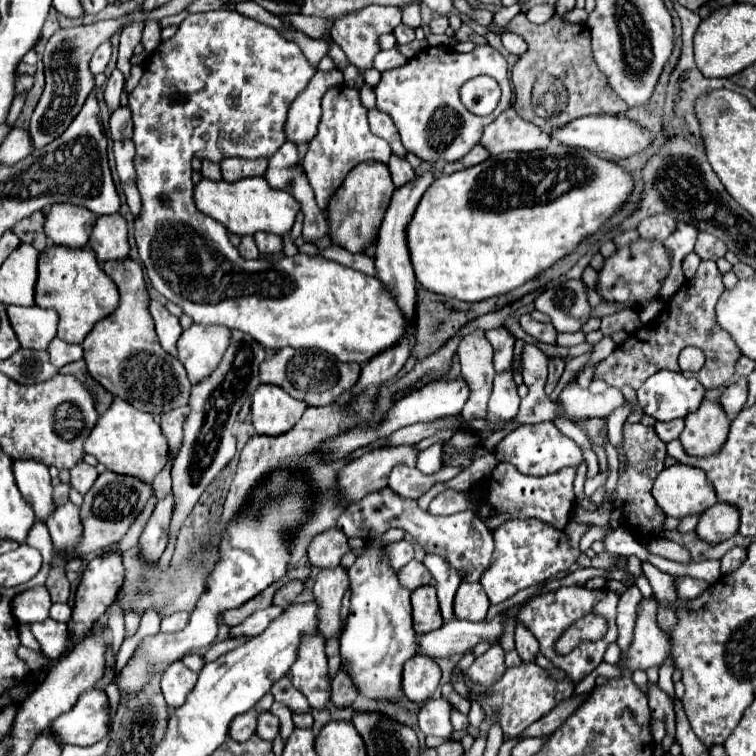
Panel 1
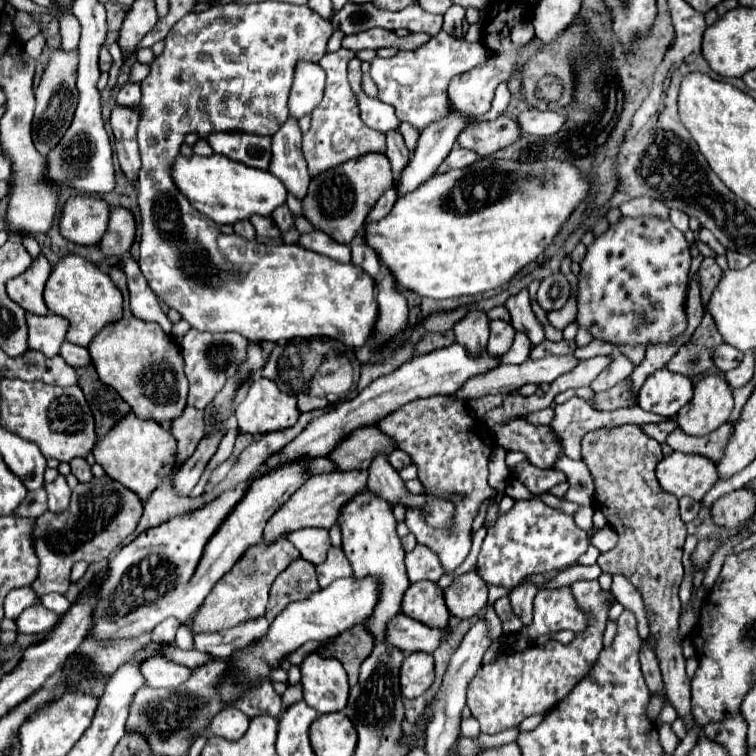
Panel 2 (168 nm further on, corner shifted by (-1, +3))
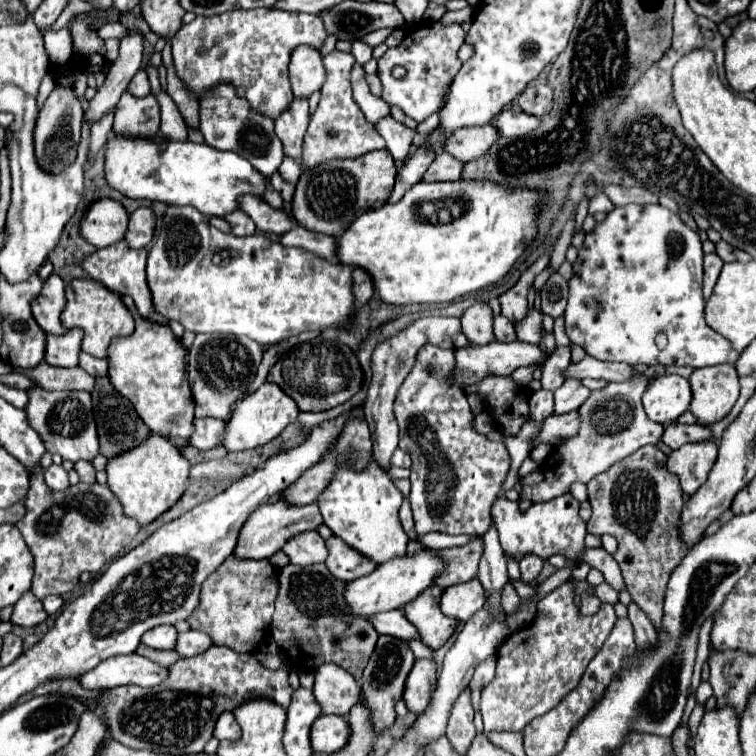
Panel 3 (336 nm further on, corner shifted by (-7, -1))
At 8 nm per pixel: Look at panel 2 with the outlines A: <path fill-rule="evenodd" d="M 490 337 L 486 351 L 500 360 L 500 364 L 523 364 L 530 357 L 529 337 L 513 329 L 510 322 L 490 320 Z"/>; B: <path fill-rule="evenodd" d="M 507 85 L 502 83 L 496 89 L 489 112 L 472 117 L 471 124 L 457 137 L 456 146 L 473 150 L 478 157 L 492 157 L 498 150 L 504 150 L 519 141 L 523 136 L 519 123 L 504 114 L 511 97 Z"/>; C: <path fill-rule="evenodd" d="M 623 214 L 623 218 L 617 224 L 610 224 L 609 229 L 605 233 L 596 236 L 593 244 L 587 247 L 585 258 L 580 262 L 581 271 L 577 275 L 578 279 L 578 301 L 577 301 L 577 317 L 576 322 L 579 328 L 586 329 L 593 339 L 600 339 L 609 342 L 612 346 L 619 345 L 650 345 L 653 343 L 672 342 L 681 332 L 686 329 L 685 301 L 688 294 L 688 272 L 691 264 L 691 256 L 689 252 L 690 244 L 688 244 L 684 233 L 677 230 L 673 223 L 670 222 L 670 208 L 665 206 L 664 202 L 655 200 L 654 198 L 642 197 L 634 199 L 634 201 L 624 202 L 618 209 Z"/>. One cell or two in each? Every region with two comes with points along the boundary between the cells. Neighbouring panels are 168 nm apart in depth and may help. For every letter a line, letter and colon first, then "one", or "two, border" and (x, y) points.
A: two, border (516, 331), (508, 350), (497, 357)
B: two, border (503, 114), (501, 113), (488, 121), (478, 121), (471, 124)
C: two, border (623, 217), (655, 216), (668, 219)

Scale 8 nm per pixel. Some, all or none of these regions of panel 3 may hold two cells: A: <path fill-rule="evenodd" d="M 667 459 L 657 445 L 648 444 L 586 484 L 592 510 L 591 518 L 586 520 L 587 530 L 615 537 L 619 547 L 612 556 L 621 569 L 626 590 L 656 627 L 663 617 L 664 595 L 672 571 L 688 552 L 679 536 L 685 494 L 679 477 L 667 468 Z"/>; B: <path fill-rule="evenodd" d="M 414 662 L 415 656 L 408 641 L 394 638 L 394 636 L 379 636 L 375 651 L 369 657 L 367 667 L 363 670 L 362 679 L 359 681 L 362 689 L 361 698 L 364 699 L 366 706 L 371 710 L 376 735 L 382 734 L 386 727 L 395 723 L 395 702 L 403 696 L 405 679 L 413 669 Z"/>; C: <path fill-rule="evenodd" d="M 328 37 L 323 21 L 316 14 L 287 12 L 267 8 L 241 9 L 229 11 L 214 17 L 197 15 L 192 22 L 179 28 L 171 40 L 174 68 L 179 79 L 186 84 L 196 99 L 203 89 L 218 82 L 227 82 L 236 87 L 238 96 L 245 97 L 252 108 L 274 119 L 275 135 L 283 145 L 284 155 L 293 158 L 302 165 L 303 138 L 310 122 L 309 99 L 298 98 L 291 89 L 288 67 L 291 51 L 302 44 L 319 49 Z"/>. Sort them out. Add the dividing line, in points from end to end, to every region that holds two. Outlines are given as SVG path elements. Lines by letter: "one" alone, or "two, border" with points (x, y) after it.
A: one
B: one
C: two, border (294, 95), (289, 105), (273, 118)

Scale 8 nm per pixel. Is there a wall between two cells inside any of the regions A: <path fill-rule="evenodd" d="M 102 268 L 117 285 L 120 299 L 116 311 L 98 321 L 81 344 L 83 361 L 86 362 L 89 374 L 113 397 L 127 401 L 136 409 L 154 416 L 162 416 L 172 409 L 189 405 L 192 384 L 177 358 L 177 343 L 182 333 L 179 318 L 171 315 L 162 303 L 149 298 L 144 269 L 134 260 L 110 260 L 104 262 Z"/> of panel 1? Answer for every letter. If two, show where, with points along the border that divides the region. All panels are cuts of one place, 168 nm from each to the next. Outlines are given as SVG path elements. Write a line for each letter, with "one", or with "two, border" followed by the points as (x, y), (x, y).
A: two, border (149, 298), (147, 310), (153, 321), (159, 344), (168, 353), (176, 357)

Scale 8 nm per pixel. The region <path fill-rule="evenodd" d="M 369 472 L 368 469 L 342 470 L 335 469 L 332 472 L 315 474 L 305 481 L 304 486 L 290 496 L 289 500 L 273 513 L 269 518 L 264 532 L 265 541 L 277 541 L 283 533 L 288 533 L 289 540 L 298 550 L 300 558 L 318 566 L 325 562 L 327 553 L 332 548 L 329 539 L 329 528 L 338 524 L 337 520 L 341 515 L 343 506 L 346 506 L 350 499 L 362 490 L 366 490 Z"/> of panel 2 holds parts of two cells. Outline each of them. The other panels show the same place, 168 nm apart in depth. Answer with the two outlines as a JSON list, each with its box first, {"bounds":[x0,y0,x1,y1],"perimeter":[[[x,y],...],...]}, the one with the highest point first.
[{"bounds":[264,469,369,541],"perimeter":[[[335,469],[332,472],[315,474],[305,481],[304,486],[290,496],[289,500],[273,513],[269,518],[264,532],[265,541],[277,541],[283,533],[296,532],[301,528],[319,527],[331,528],[338,524],[337,520],[341,515],[343,506],[346,506],[350,499],[362,490],[366,490],[369,472],[368,469],[342,470]]]},{"bounds":[286,527,332,566],"perimeter":[[[307,527],[286,536],[298,550],[300,558],[318,566],[325,562],[327,553],[332,548],[328,528]]]}]

